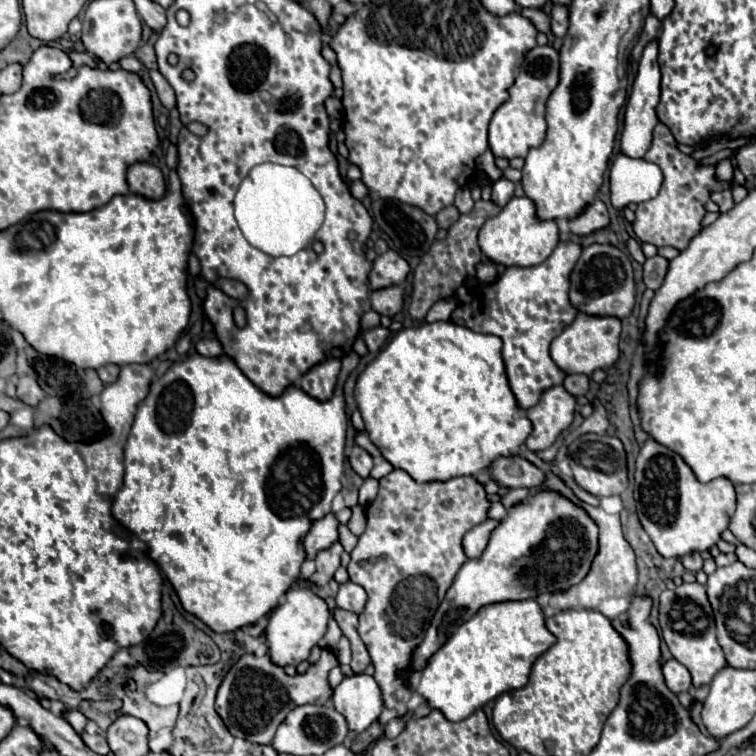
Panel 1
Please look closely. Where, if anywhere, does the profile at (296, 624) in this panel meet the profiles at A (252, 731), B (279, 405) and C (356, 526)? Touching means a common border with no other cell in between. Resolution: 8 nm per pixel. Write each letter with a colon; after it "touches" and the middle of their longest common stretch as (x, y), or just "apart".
A: touches (273, 662)
B: touches (281, 600)
C: apart

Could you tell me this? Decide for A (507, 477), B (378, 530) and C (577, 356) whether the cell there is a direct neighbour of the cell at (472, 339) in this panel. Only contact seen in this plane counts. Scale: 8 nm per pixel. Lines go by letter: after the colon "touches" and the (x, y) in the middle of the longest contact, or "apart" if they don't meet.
A: touches (501, 455)
B: touches (432, 480)
C: apart

